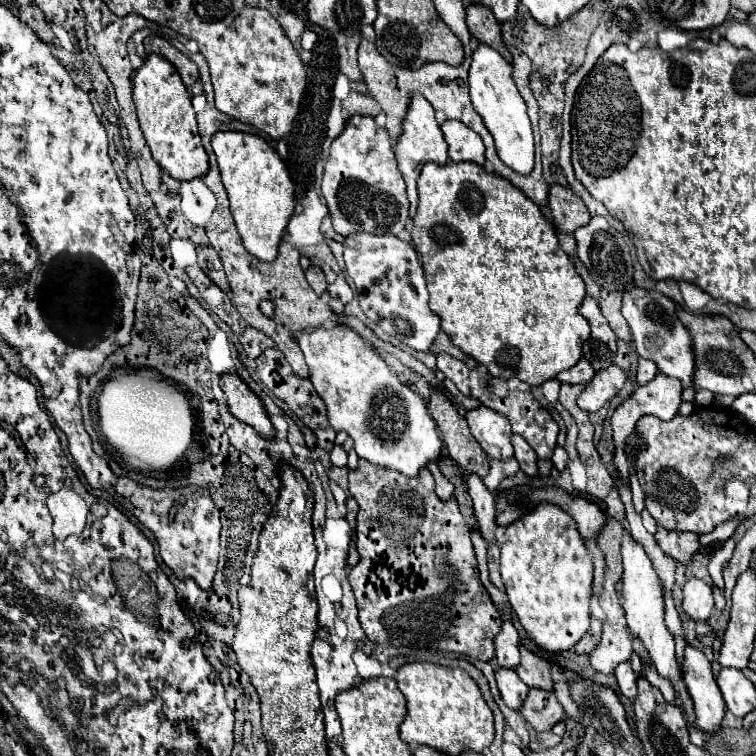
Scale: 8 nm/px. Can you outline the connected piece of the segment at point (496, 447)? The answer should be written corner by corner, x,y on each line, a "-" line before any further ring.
480,406
466,412
466,420
474,438
480,442
484,452
494,460
514,458
512,446
512,426
508,418
492,408

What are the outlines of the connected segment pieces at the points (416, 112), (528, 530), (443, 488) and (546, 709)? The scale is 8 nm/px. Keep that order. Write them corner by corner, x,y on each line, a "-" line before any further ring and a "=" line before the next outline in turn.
414,92
410,96
410,104
408,104
408,112
402,120
402,134
398,136
396,140
396,148
394,148
394,154
396,154
396,160
398,160
398,166
402,170
402,176
406,180
406,186
408,186
408,200
410,200
410,224
406,226
408,230
412,228
412,220
416,216
416,208
418,208
418,192
416,192
416,180
420,176
420,170
426,162
438,162
438,164
446,164
448,162
448,146
444,142
444,136
442,136
442,130
440,126
436,124
434,120
434,108
430,106
430,102
=
542,502
528,514
520,516
516,522
506,526
506,540
502,542
502,556
500,556
500,572
502,582
506,586
508,600
522,624
522,628
532,636
532,640
548,650
548,652
562,652
570,650
582,636
588,632
588,604
592,596
592,562
586,556
586,546
578,528
562,508
=
430,462
428,468
430,468
430,472
434,474
434,480
436,480
436,494
438,494
438,498
440,498
440,500
448,500
448,498
452,498
454,486
452,486
452,482
450,482
442,472
440,472
438,464
=
530,688
520,714
536,732
550,730
556,722
564,720
564,708
556,700
554,692
546,692
540,688

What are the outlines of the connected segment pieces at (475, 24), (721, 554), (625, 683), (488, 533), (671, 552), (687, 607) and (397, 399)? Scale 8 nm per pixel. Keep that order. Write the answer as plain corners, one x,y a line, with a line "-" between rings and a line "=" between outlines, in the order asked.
470,4
466,8
466,24
468,24
470,34
478,42
484,42
484,44
492,46
494,50
498,50
510,62
510,52
508,52
506,44
502,42
500,22
494,18
490,8
486,8
482,4
=
726,542
726,544
722,546
722,550
714,552
714,554
710,556
710,560
708,560
708,572
710,572
712,580
714,580
714,584
718,584
718,586
722,586
722,570
724,570
726,562
730,560
732,550
734,550
734,544
732,544
732,542
=
628,662
618,664
616,670
614,670
614,676
616,676
616,680
618,680
620,692
622,692
626,698
634,700
634,696
636,696
636,674
632,672
630,664
628,664
=
476,474
466,476
468,484
468,494
474,502
474,516
480,526
480,534
488,544
498,544
496,540
496,530
500,528
496,522
496,496
484,488
482,478
=
658,526
654,536
656,536
656,542
662,548
662,552
682,564
688,564
692,554
700,548
698,534
694,534
694,532
670,532
670,530
=
688,580
684,586
682,608
692,620
708,620
714,610
712,588
702,580
=
344,326
302,330
298,336
298,344
310,368
310,380
320,398
326,402
330,426
336,432
344,430
350,434
350,438
354,440
354,450
360,458
366,458
378,466
396,468
406,476
416,476
418,470
430,460
438,460
442,442
436,434
436,424
428,414
424,400
406,384
402,384
392,370
386,372
386,362
354,330
348,330

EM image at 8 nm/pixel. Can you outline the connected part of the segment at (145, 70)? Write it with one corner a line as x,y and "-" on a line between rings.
148,54
144,64
134,72
132,82
132,98
138,110
140,128
154,160
176,180
192,180
204,176
208,172
208,154
200,144
190,94
176,68
164,56

